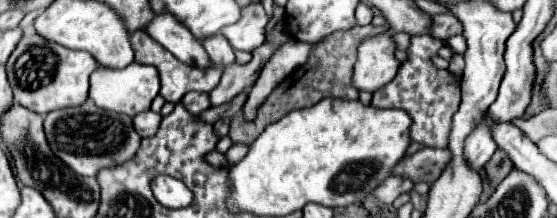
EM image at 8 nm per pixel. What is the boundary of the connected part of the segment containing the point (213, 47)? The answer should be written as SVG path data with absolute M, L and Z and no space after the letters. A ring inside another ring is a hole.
M213 34L207 40L203 40L201 44L203 44L203 48L209 54L209 58L211 58L213 64L227 66L227 64L231 64L235 60L233 48L231 48L231 44L227 42L227 38L223 34Z

